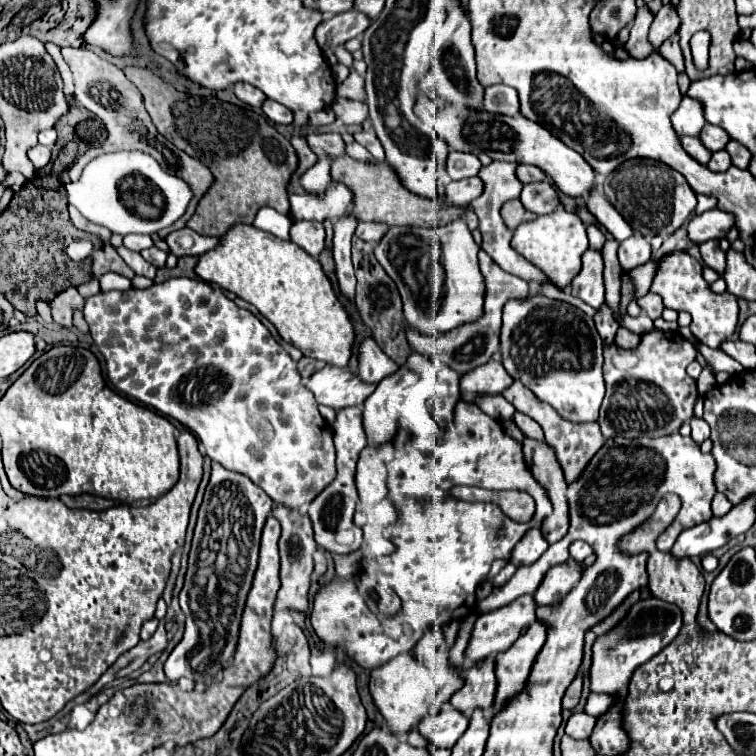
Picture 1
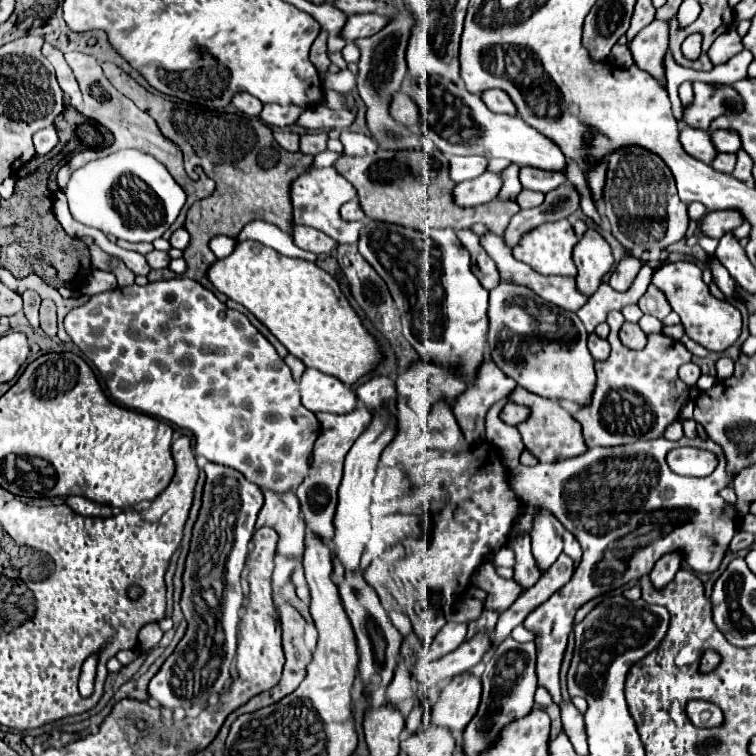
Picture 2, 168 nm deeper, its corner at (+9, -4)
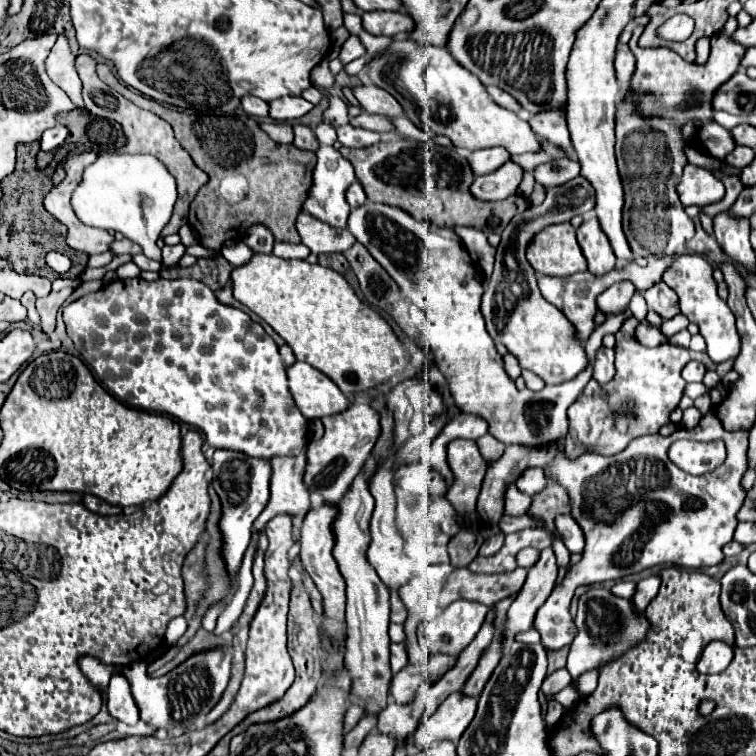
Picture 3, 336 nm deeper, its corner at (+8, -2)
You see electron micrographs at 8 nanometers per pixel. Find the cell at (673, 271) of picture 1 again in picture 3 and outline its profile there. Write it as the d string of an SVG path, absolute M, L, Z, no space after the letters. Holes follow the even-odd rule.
M683 254L663 272L663 282L677 292L681 314L685 314L689 322L699 326L699 332L707 342L709 358L713 362L725 362L739 354L739 334L735 328L735 316L731 314L725 300L717 296L717 284L711 274L713 268L705 258L701 258L699 254Z

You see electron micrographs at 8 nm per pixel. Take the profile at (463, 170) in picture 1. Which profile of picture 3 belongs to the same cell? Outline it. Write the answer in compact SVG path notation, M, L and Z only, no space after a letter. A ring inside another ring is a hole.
M487 148L487 150L475 150L467 156L467 162L473 170L475 176L483 176L483 174L491 174L495 172L501 164L505 164L509 160L507 150L503 148Z

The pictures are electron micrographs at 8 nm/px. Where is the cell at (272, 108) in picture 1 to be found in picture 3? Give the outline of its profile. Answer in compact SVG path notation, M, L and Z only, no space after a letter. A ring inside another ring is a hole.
M287 96L287 98L279 98L279 100L269 102L269 116L273 120L279 120L279 122L289 122L289 120L301 118L311 108L313 108L311 102L307 102L307 100L299 98L299 96L297 98L295 96Z

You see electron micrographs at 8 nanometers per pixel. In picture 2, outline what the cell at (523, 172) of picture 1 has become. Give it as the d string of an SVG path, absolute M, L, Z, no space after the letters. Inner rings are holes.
M522 168L520 170L520 182L526 190L536 190L536 192L550 192L564 184L566 174L564 172L546 172L540 168Z

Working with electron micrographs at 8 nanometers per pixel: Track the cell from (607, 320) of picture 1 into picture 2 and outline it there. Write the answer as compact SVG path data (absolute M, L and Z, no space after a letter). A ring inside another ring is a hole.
M590 334L588 336L588 350L594 360L606 360L606 356L610 354L610 344L608 344L608 340L602 340L596 334Z

